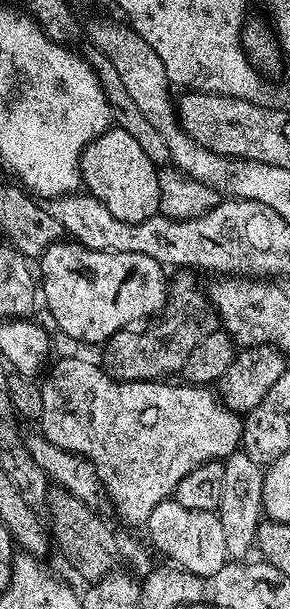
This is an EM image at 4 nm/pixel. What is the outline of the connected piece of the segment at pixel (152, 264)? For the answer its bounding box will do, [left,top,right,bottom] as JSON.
[38,241,170,345]

